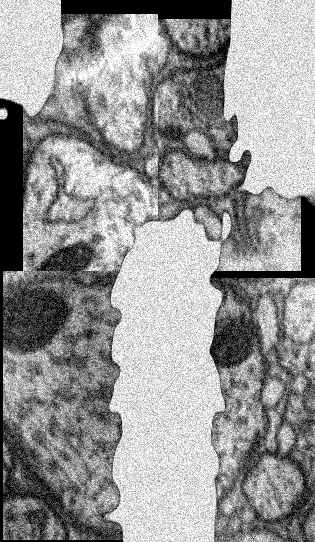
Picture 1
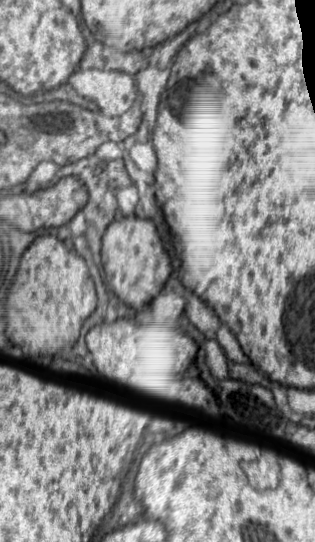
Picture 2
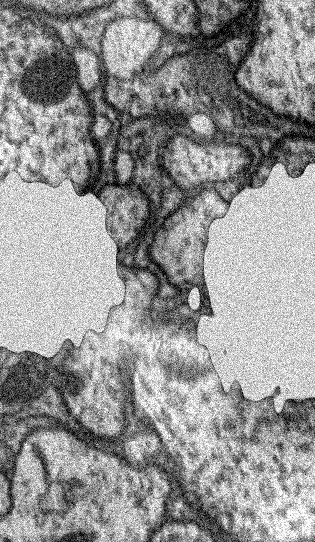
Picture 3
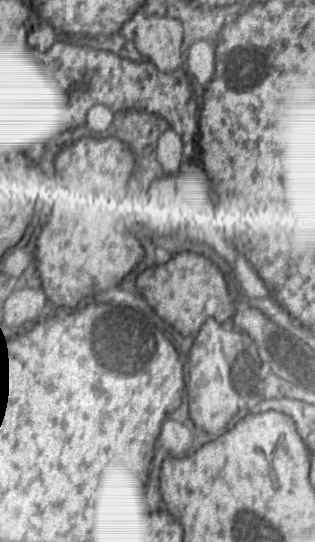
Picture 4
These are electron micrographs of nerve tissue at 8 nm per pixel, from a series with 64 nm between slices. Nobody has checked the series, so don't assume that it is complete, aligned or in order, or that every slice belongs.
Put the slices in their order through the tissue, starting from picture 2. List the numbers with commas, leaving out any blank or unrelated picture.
2, 1, 3, 4

